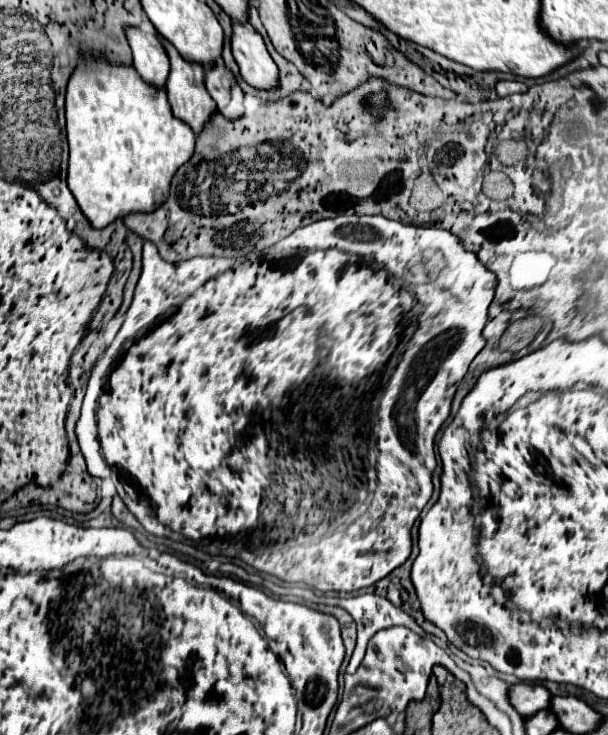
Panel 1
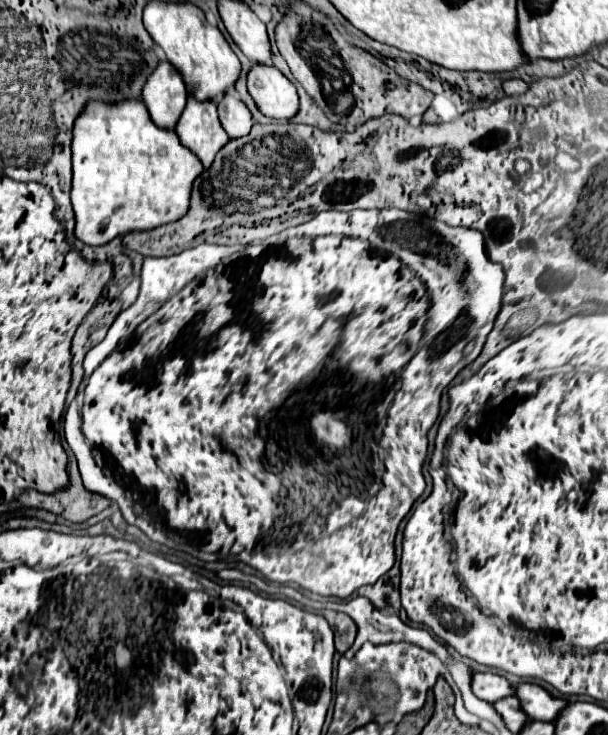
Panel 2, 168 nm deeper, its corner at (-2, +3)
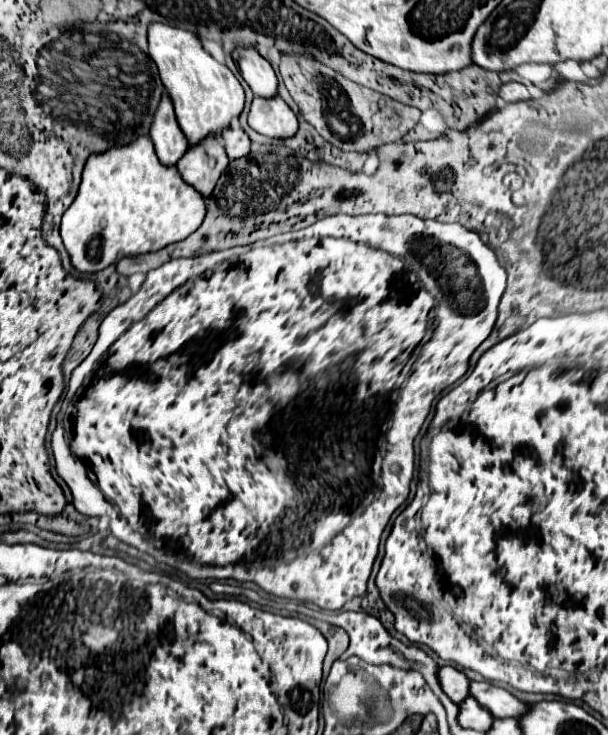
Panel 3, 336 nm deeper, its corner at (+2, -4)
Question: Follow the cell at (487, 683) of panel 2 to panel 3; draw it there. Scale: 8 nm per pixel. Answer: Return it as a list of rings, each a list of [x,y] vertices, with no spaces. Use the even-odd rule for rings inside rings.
[[[451,665],[439,667],[437,669],[437,679],[439,679],[439,685],[441,685],[443,693],[453,703],[461,703],[465,697],[469,697],[469,679],[461,671],[453,669]]]

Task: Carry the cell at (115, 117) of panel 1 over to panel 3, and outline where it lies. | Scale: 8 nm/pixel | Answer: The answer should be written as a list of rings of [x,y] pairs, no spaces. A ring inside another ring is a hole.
[[[139,137],[127,147],[113,147],[101,155],[91,155],[85,169],[79,193],[73,205],[65,211],[61,221],[61,237],[71,257],[73,267],[79,273],[97,273],[109,265],[115,265],[121,257],[135,257],[141,253],[153,253],[165,245],[183,241],[189,233],[197,231],[205,217],[205,201],[201,193],[191,189],[179,175],[177,167],[165,167],[159,163],[149,137]]]

